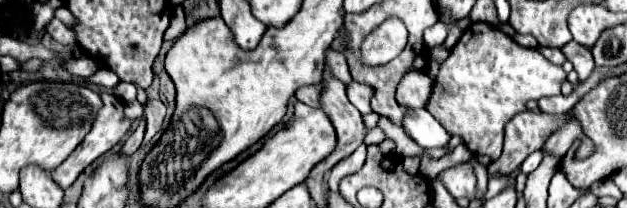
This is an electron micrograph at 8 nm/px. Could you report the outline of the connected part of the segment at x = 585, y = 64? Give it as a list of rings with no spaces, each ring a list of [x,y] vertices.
[[[574,40],[568,42],[562,52],[578,73],[578,82],[584,82],[591,74],[595,67],[595,63],[590,50],[580,45]]]

